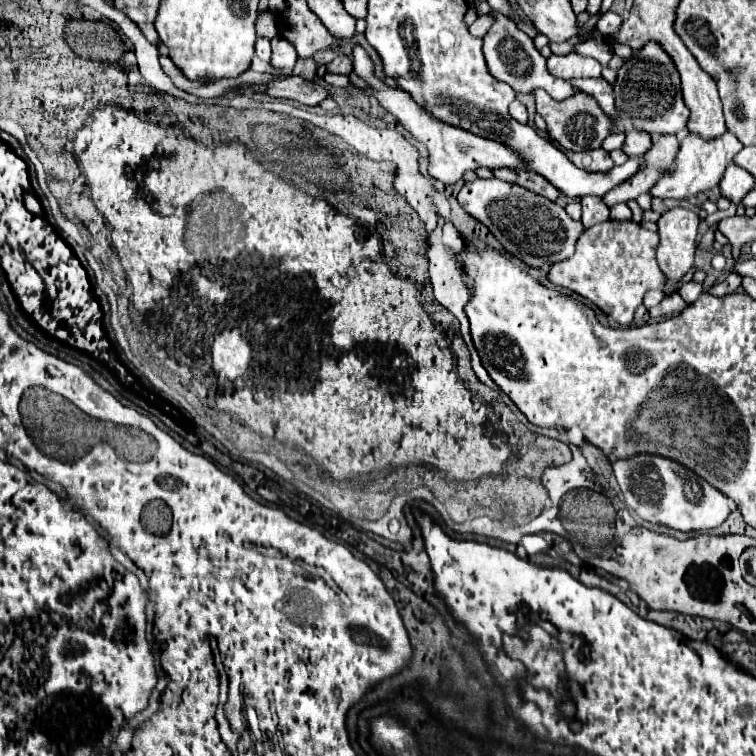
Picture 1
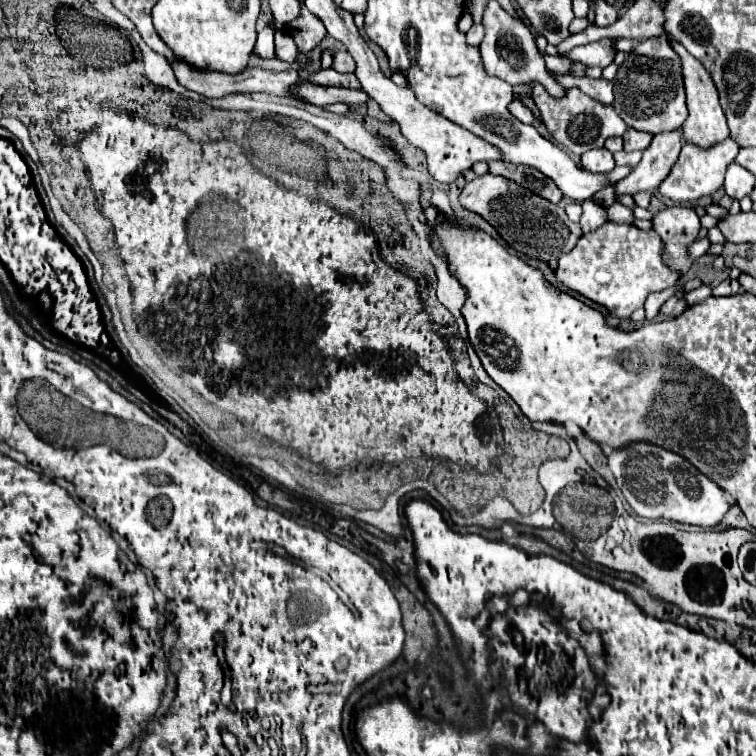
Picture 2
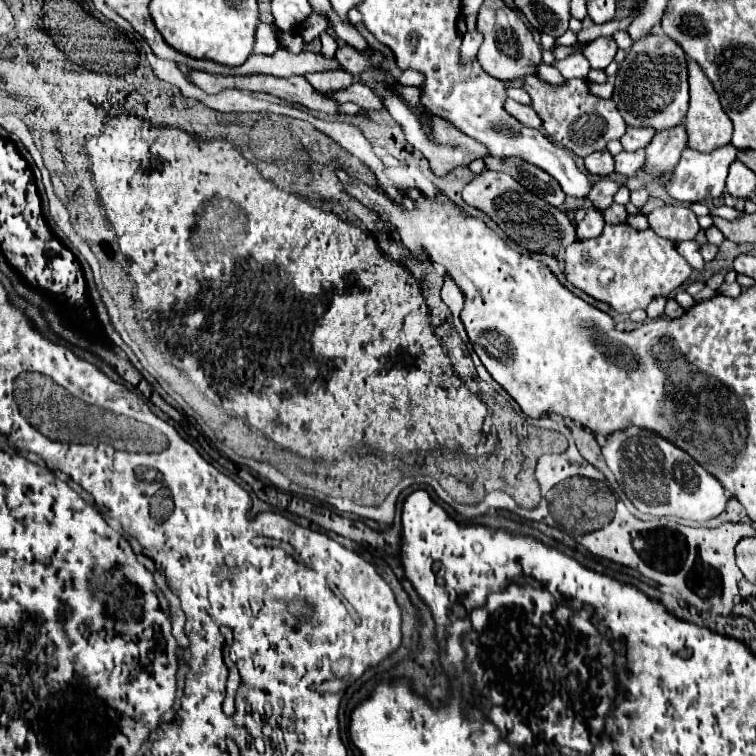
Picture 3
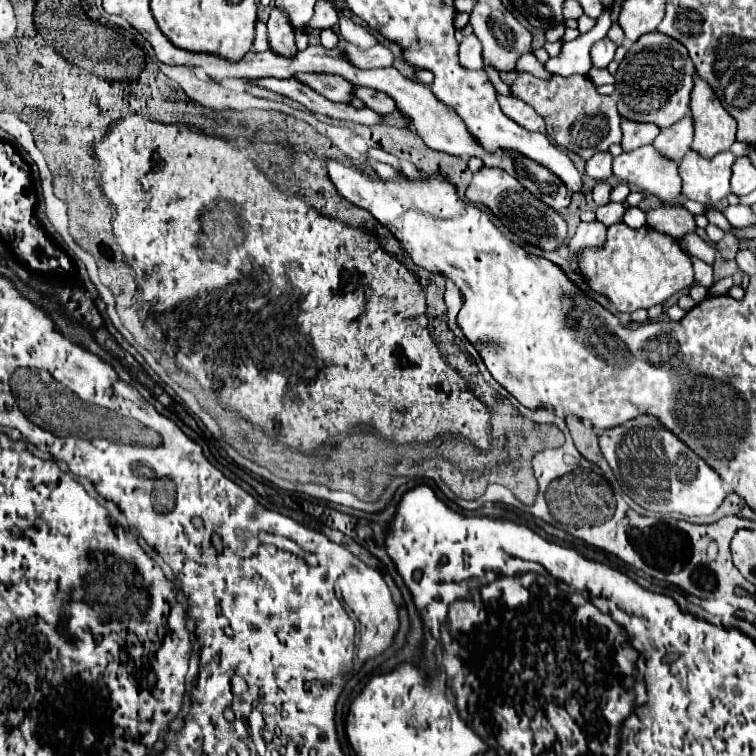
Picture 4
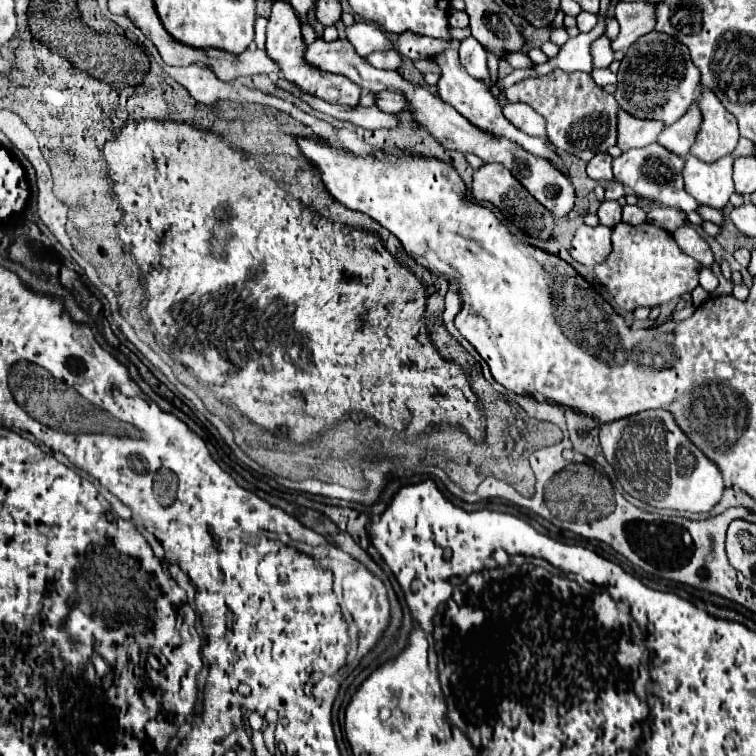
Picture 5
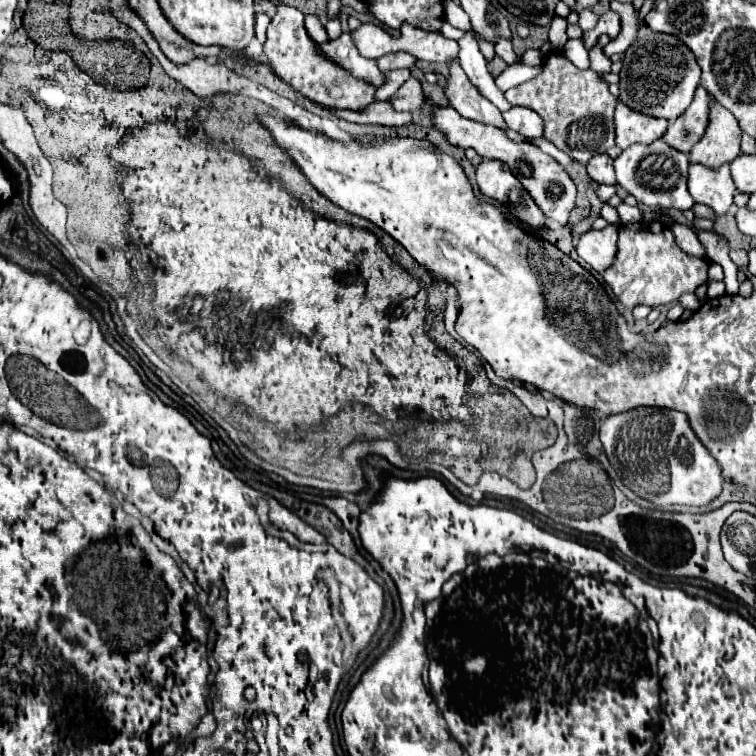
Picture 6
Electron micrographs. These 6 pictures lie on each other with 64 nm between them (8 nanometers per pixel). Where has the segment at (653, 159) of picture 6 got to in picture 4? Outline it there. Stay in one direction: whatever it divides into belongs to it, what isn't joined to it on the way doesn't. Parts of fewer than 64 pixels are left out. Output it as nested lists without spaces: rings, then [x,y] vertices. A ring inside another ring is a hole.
[[[652,144],[636,148],[632,152],[622,152],[620,156],[616,156],[614,158],[614,176],[626,184],[634,184],[644,194],[656,196],[662,204],[678,204],[692,214],[702,214],[706,210],[706,206],[696,204],[696,202],[688,200],[686,196],[682,196],[682,180],[678,174],[678,164],[674,160],[662,156]]]

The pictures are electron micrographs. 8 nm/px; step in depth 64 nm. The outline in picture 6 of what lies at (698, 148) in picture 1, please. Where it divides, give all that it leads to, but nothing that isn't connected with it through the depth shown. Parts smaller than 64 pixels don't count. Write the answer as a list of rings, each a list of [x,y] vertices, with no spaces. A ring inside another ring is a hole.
[[[690,164],[688,192],[698,204],[706,204],[714,210],[716,216],[722,216],[732,206],[736,186],[728,166],[712,170],[702,164]]]

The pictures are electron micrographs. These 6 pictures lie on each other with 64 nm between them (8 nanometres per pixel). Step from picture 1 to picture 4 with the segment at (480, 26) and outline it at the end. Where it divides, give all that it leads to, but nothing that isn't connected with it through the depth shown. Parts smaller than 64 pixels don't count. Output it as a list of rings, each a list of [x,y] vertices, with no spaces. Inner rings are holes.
[[[470,34],[460,42],[460,64],[468,70],[484,70],[484,58],[482,58],[482,44],[480,40]]]

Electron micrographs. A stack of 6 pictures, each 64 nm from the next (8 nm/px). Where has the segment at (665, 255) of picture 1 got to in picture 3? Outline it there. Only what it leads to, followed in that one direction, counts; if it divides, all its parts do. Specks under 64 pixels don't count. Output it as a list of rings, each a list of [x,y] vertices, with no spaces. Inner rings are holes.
[[[662,206],[648,214],[650,228],[662,236],[680,244],[682,240],[694,240],[700,226],[696,214],[688,206]]]

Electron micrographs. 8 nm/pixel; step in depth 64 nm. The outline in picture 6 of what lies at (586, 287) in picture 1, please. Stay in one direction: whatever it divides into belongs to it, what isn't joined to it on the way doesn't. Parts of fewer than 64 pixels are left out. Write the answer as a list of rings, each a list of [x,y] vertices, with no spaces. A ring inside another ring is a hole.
[[[636,222],[636,224],[622,224],[620,226],[616,260],[614,260],[612,268],[608,268],[608,272],[604,272],[602,276],[604,276],[606,284],[612,286],[614,294],[618,296],[618,300],[626,308],[634,308],[636,304],[646,304],[646,306],[654,308],[654,306],[662,306],[662,304],[672,304],[682,294],[694,292],[700,284],[704,284],[708,280],[708,268],[710,268],[710,262],[706,258],[690,256],[678,248],[674,234],[670,232],[670,228],[666,224],[662,224],[662,222]]]

